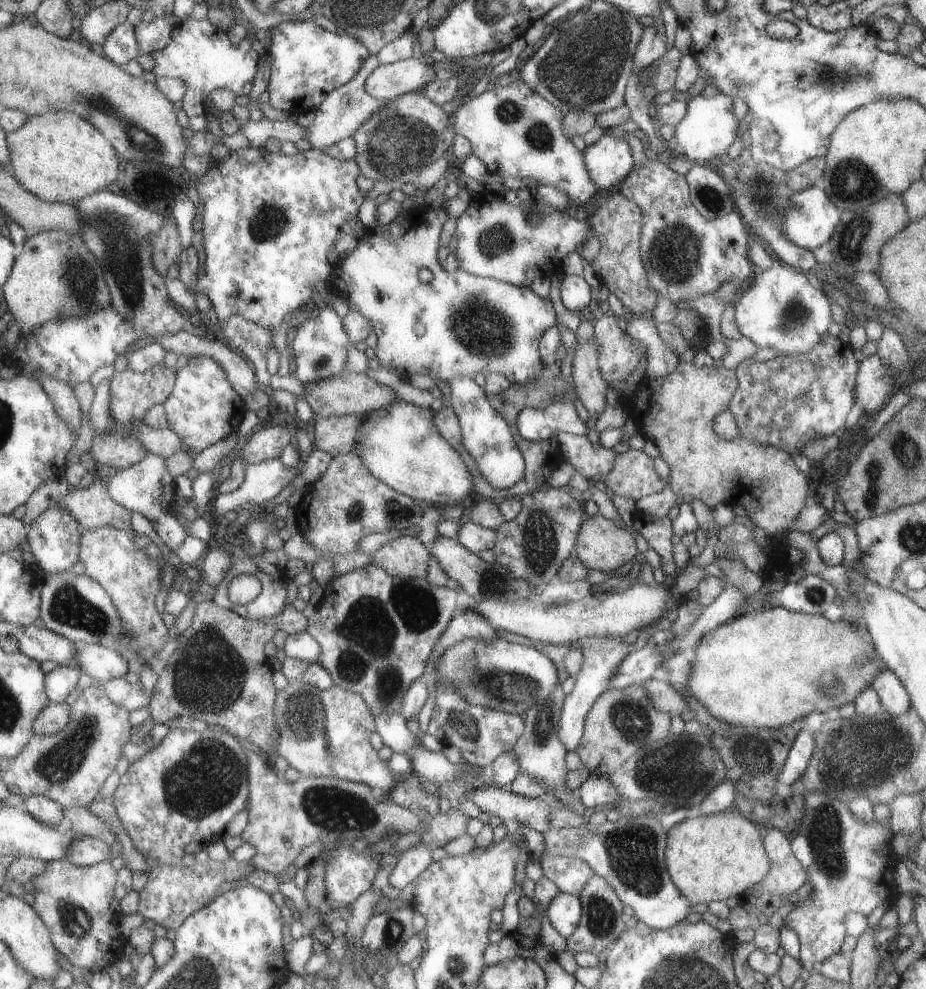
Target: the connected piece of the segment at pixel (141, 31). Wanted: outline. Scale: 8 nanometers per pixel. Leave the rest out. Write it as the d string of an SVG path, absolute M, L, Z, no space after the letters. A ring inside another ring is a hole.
M175 14L167 18L155 17L151 21L140 22L136 26L136 36L141 54L151 55L157 50L163 50L173 38L175 27L180 22L180 18Z

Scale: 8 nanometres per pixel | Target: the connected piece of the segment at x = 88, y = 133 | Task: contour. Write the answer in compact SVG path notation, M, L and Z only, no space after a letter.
M49 111L29 116L19 130L7 133L10 167L27 190L52 203L83 200L111 186L121 172L117 149L86 118L73 112Z

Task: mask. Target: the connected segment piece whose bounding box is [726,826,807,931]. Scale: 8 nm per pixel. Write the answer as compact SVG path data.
M769 826L761 842L763 850L769 859L768 871L760 881L750 886L741 894L739 897L739 907L729 909L726 919L733 931L738 929L754 929L759 925L767 923L771 914L780 907L780 898L783 898L783 896L787 897L789 894L796 892L807 880L805 870L803 870L803 867L793 856L790 843L781 830Z

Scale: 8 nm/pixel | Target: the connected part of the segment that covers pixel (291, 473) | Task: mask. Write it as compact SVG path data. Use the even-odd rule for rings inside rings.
M241 453L236 459L244 464L244 481L233 492L219 493L215 497L213 508L215 517L227 516L229 512L235 512L251 502L260 507L264 502L281 494L300 473L299 465L284 467L279 458L267 460L259 465L247 462Z

